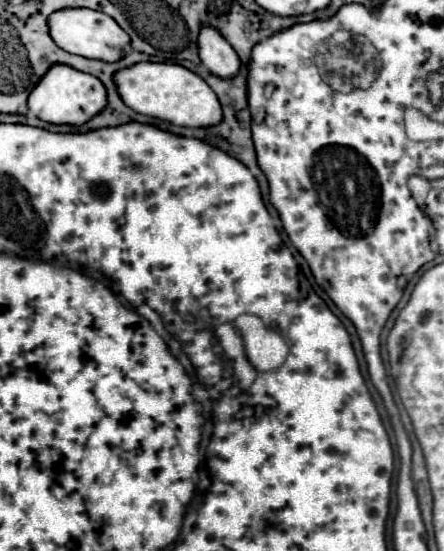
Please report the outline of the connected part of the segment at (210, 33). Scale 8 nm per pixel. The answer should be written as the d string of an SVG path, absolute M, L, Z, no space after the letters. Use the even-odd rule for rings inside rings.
M202 24L198 34L198 54L202 64L216 76L232 78L240 68L240 60L228 40L212 24Z

